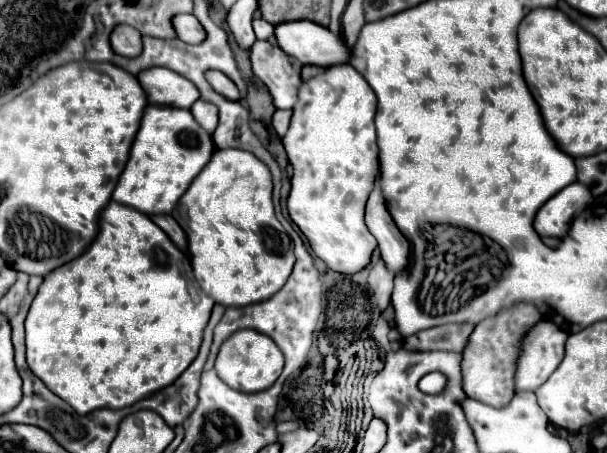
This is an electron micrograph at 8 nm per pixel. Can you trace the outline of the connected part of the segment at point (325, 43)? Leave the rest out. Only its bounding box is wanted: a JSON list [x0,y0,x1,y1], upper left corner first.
[275,20,351,68]

